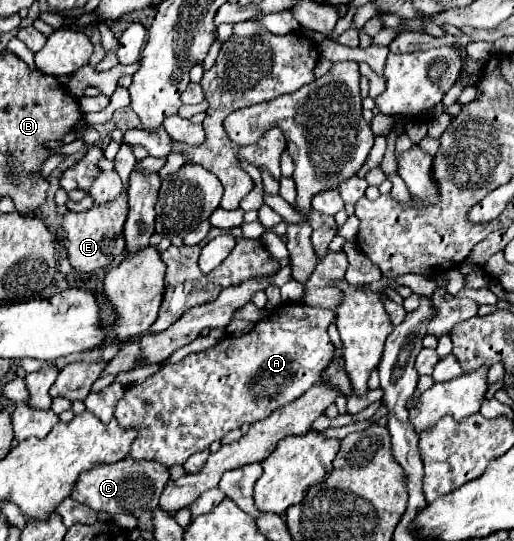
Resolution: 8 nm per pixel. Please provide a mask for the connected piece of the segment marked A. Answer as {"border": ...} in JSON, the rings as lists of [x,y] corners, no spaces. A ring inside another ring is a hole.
{"border":[[[283,304],[275,312],[261,320],[257,328],[243,336],[227,334],[215,346],[185,356],[177,364],[165,364],[157,374],[149,376],[139,386],[129,386],[125,396],[117,402],[115,418],[121,428],[137,430],[137,438],[131,444],[131,456],[135,460],[155,460],[171,468],[185,464],[185,460],[201,450],[207,450],[211,442],[221,440],[227,432],[267,418],[273,410],[293,402],[313,384],[321,380],[321,372],[335,356],[335,346],[329,340],[327,326],[335,318],[335,312],[327,308],[311,308],[305,304]]]}

